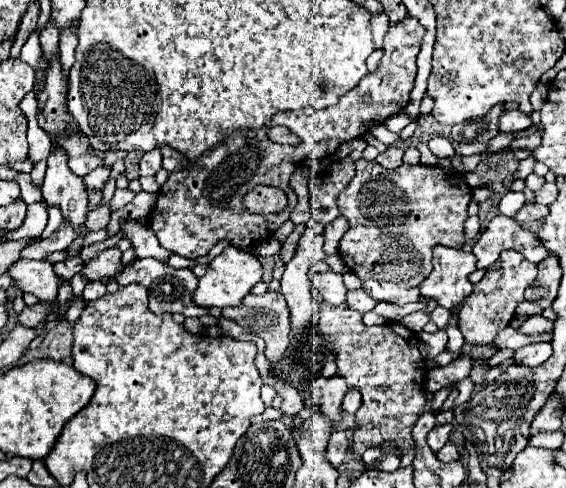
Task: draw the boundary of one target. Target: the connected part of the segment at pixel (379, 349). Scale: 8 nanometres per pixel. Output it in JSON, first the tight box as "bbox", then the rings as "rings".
{"bbox":[310,304,426,456],"rings":[[[328,304],[320,310],[320,316],[312,324],[310,336],[314,334],[320,334],[324,340],[324,358],[328,354],[336,354],[338,374],[348,380],[348,386],[360,390],[362,394],[362,408],[356,412],[352,452],[362,456],[368,448],[380,446],[384,440],[396,442],[396,454],[404,454],[404,450],[412,448],[412,428],[426,412],[426,396],[422,392],[426,360],[418,350],[416,332],[396,322],[366,326],[362,322],[362,314],[348,308],[348,304]]]}

